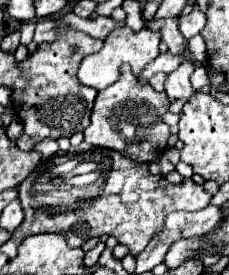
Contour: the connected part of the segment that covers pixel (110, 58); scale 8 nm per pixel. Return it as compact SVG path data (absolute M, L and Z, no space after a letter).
M126 25L114 29L114 31L104 39L104 47L102 47L98 53L88 55L88 57L82 61L80 71L78 71L80 83L102 91L102 89L106 89L106 87L110 87L112 83L118 81L118 77L120 77L120 65L122 65L122 63L128 63L128 65L132 67L132 73L134 73L134 75L140 75L142 69L144 69L150 61L154 61L154 59L158 57L158 53L160 53L160 51L158 51L160 39L162 39L162 35L160 35L158 31L152 31L152 29L146 29L146 27L140 29L138 33L130 31L130 27L126 27Z

